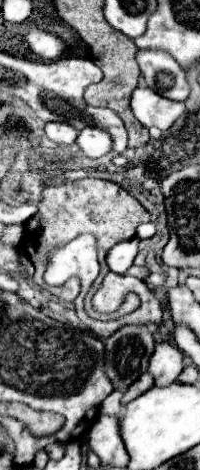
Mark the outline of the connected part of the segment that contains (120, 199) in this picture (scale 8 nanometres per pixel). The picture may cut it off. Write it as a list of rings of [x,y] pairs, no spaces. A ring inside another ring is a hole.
[[[81,179],[73,183],[66,183],[57,187],[46,187],[43,190],[42,200],[38,204],[38,211],[25,223],[25,245],[23,251],[29,255],[33,265],[37,267],[35,281],[43,287],[43,261],[47,257],[47,251],[53,247],[65,243],[67,239],[73,239],[81,233],[91,233],[97,237],[98,260],[100,262],[100,275],[103,277],[109,272],[105,265],[107,251],[121,243],[135,237],[135,229],[141,223],[149,221],[147,209],[129,195],[123,187],[119,187],[113,181],[103,179]]]

